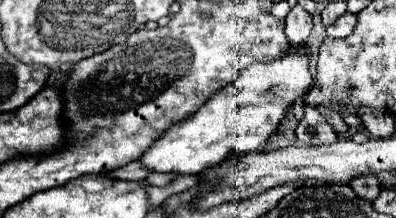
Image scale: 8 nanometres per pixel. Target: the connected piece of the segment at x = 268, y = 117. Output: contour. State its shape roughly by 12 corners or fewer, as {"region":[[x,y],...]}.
{"region":[[308,48],[250,64],[138,158],[198,174],[260,150],[312,84]]}

